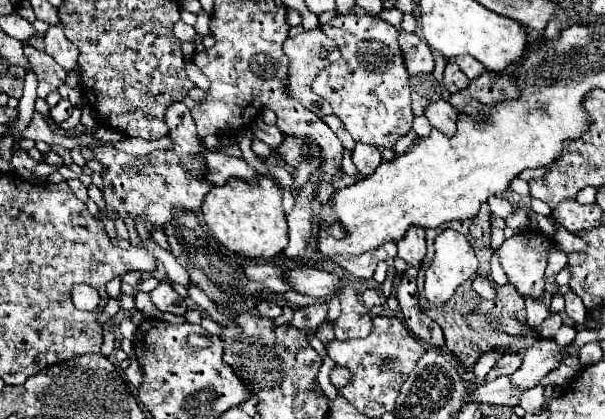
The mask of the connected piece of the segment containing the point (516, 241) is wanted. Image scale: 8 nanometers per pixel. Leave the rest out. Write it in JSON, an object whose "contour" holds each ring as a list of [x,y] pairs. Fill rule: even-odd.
{"contour":[[[527,230],[527,232],[519,232],[511,238],[507,238],[499,250],[499,262],[509,278],[509,282],[519,290],[521,296],[525,298],[533,298],[533,300],[543,300],[545,294],[545,268],[547,268],[547,258],[549,258],[549,250],[551,250],[553,242],[547,234],[539,232],[539,230]]]}

